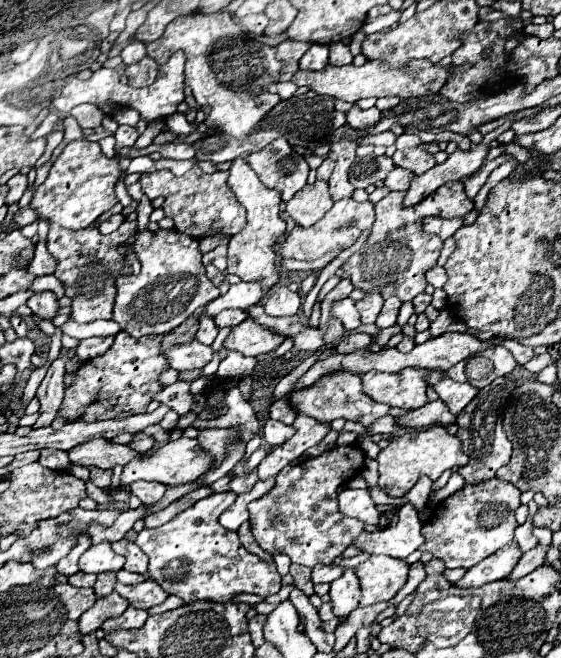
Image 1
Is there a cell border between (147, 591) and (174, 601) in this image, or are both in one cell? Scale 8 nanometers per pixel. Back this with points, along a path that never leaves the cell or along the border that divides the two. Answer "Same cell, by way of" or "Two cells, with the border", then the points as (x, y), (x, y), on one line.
Two cells, with the border (148, 611), (150, 608), (156, 607), (158, 604), (164, 602), (164, 600), (166, 600), (166, 598), (168, 598), (169, 595)

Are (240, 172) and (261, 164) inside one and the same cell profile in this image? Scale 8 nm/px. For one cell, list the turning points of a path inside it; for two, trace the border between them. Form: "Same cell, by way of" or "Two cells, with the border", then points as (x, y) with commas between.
Two cells, with the border (246, 156), (248, 166), (256, 172), (262, 184), (268, 188), (280, 191), (283, 201)

